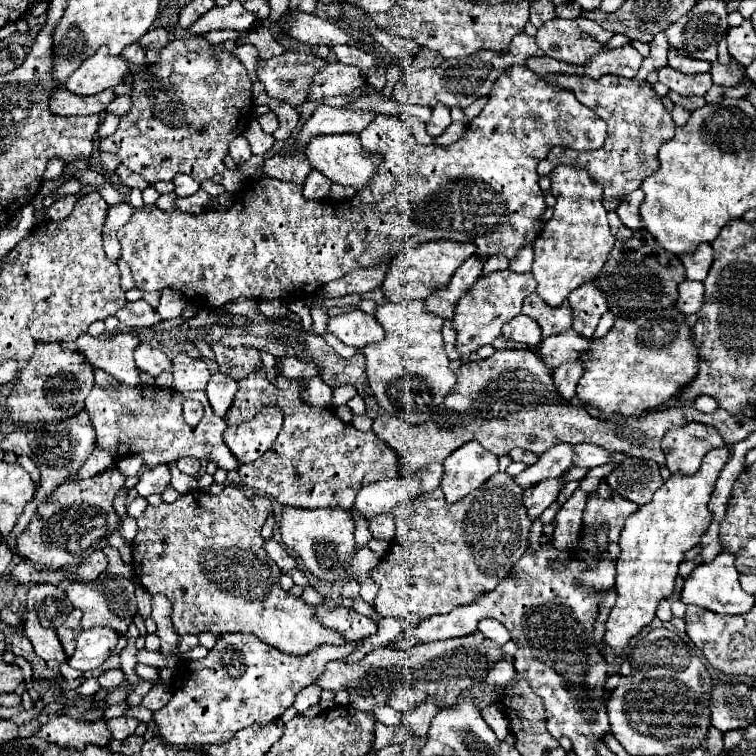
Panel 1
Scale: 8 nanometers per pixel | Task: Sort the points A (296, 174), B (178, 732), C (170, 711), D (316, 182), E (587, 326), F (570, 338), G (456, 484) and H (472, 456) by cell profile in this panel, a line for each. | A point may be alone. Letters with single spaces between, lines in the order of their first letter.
A
B C
D
E
F
G H

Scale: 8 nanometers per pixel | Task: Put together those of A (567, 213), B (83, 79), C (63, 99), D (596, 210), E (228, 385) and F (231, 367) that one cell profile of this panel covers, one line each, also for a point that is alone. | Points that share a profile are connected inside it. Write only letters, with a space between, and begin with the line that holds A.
A D
B
C
E
F

